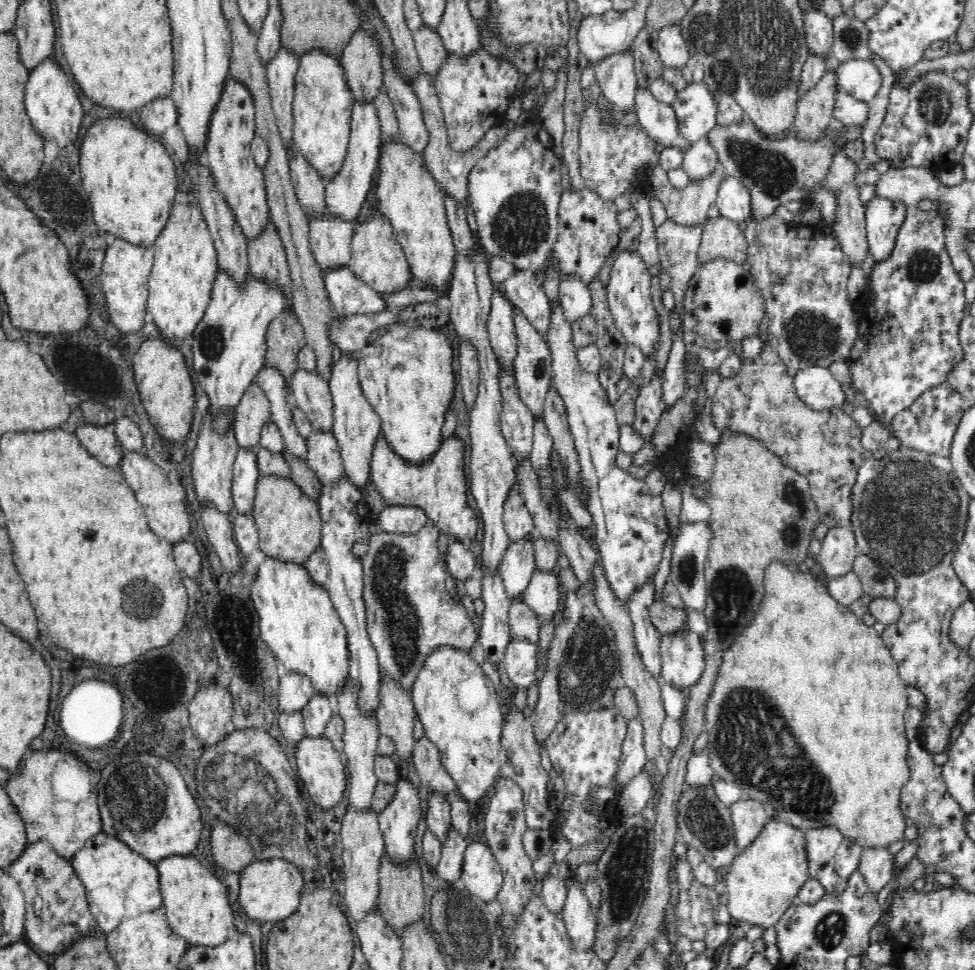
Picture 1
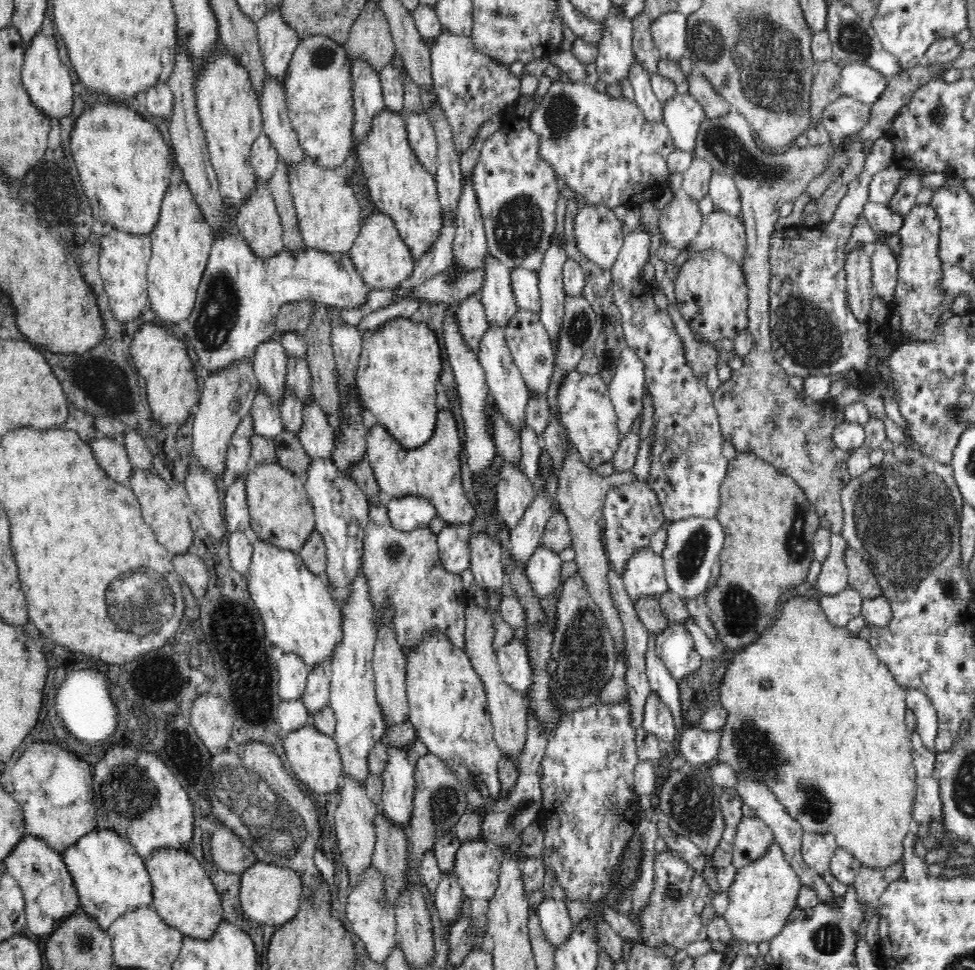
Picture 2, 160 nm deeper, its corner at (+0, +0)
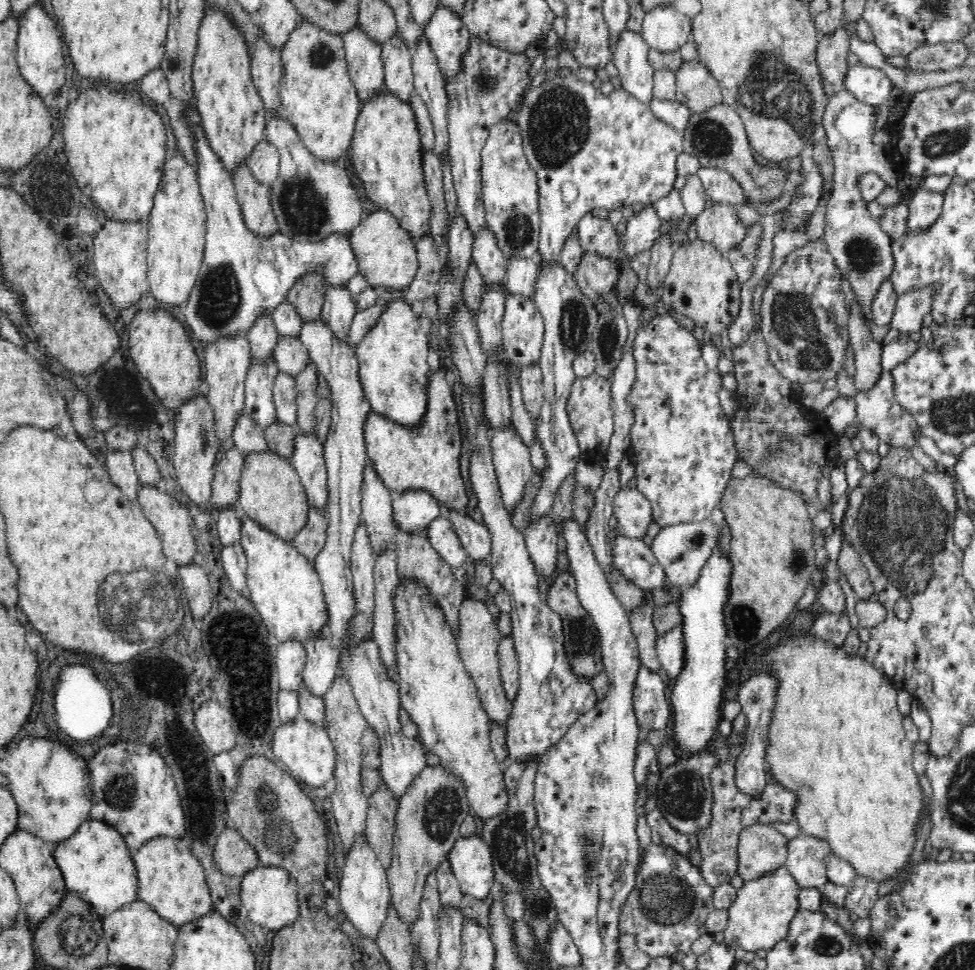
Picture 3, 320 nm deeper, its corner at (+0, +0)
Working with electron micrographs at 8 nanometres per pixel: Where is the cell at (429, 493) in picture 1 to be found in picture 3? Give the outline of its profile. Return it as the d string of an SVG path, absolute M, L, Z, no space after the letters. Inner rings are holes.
M443 366L429 373L426 395L426 414L420 426L400 426L370 410L364 428L367 455L379 478L395 495L408 490L428 491L439 500L442 508L465 513L468 496L459 467L462 448L460 418L454 404L453 388L446 380L446 368Z

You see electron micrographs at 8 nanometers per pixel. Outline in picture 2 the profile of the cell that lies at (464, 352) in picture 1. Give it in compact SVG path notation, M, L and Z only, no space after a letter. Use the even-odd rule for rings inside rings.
M478 292L466 296L459 302L456 308L455 317L457 318L460 332L467 345L478 352L480 338L484 336L488 326L486 311L481 303L481 296Z

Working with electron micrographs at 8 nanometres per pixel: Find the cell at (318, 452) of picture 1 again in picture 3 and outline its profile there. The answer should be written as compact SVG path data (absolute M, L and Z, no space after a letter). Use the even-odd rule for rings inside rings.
M311 359L295 378L297 390L297 422L299 431L314 433L314 408L318 403L316 389L318 388L320 373L315 362Z

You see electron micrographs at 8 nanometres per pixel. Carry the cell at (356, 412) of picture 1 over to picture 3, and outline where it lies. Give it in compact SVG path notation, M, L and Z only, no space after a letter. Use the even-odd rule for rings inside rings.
M327 287L320 315L339 342L348 343L355 313L355 299L347 287Z

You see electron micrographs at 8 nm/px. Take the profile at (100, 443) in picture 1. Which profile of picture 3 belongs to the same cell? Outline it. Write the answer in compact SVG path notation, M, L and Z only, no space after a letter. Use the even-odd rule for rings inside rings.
M109 450L104 465L111 481L122 490L128 500L136 502L138 489L142 484L135 471L132 453Z

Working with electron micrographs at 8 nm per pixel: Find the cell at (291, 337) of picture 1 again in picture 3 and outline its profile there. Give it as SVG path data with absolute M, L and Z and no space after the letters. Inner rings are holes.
M308 274L301 276L288 291L287 299L300 315L303 322L312 322L321 314L325 301L327 283L323 275Z

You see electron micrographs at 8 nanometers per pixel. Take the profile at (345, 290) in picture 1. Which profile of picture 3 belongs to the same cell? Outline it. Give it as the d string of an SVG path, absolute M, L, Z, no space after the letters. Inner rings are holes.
M195 96L192 107L185 116L185 121L192 126L193 141L196 142L197 182L206 209L205 252L202 267L183 309L183 320L190 326L196 338L204 346L208 346L210 343L216 343L218 339L232 337L234 334L240 334L241 331L247 332L262 314L266 314L269 318L274 308L285 302L292 284L301 276L320 274L323 275L327 287L346 287L348 280L359 271L359 265L351 247L350 235L334 234L316 242L297 241L280 232L268 238L255 235L244 222L243 212L231 178L232 174L225 169L206 139Z

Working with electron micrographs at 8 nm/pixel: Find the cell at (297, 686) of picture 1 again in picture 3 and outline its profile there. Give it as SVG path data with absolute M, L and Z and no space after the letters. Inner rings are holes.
M296 639L278 642L275 662L280 690L298 690L303 682L303 671L307 662L304 643L300 643Z

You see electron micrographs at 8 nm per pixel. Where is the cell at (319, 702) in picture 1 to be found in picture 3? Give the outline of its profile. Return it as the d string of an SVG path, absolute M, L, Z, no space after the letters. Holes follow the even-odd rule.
M324 634L305 643L307 662L303 671L303 683L316 696L326 694L332 680L338 676L339 654Z

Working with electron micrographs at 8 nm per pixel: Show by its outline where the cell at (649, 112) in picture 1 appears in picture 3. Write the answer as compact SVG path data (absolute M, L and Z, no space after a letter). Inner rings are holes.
M626 28L613 51L611 68L619 72L623 89L640 102L649 104L653 96L654 69L648 63L649 44L644 37Z

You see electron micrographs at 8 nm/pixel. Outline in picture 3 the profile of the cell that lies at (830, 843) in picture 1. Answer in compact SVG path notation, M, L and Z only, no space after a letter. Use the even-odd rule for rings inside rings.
M802 833L787 844L784 867L801 889L814 887L822 890L828 882L826 870L830 855L830 845L826 841Z

